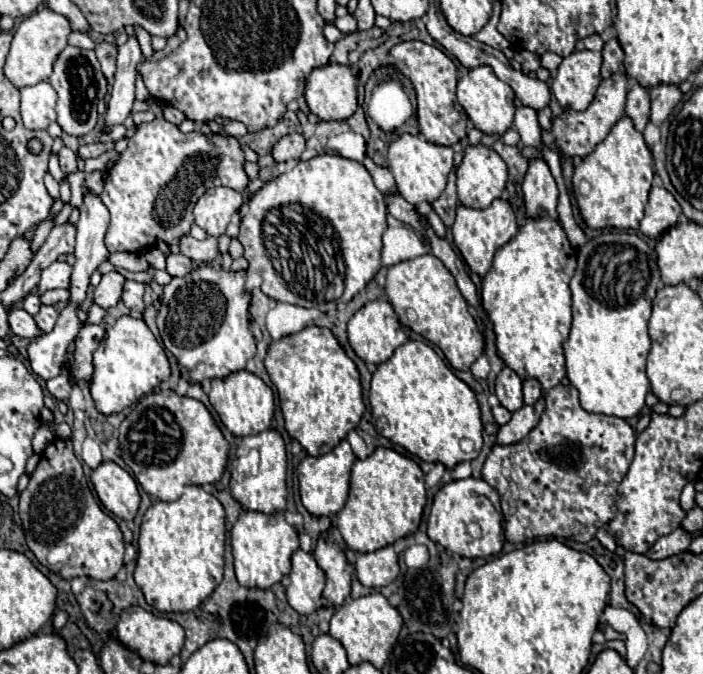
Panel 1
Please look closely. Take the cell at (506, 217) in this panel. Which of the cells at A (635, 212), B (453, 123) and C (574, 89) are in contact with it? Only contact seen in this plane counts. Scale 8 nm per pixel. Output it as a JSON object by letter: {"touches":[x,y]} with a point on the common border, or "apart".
{"A":"apart","B":"apart","C":"apart"}

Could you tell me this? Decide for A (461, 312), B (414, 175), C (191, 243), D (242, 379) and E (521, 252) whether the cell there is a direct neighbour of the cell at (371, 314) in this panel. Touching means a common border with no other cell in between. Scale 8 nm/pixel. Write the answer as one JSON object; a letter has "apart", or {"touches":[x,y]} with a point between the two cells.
{"A":{"touches":[395,313]},"B":"apart","C":"apart","D":"apart","E":"apart"}

